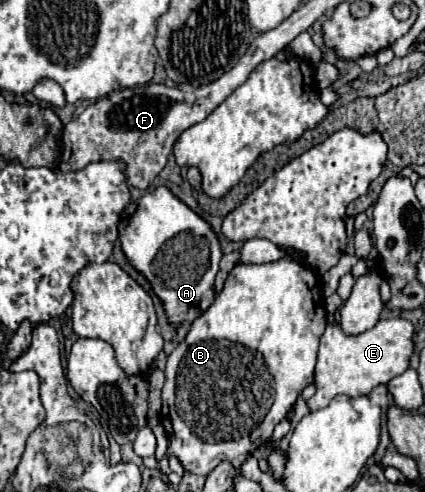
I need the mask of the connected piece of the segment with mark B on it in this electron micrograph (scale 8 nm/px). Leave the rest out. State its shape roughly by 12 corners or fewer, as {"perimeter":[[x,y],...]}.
{"perimeter":[[235,264],[167,358],[167,454],[207,476],[313,382],[319,276]]}

